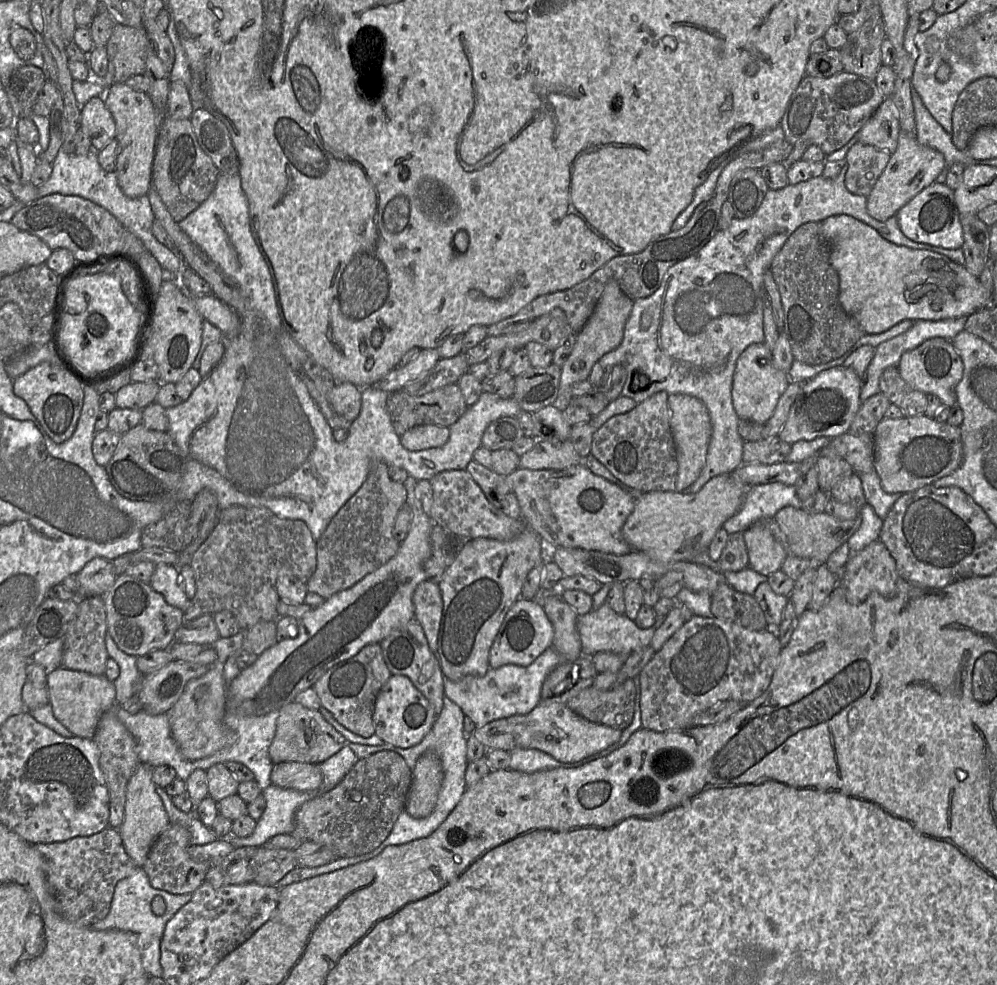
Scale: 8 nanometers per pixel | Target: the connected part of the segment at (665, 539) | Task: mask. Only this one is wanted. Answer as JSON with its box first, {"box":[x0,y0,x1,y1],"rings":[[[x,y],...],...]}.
{"box":[622,473,749,562],"rings":[[[730,473],[711,478],[698,492],[693,494],[674,491],[645,493],[634,500],[633,510],[622,527],[622,537],[632,551],[642,552],[654,561],[693,562],[695,557],[708,550],[713,537],[723,524],[739,511],[749,489],[749,486],[737,481]]]}

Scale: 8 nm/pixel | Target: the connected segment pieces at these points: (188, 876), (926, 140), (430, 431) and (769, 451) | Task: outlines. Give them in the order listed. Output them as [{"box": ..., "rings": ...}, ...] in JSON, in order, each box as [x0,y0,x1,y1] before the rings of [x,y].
[{"box":[142,824,211,894],"rings":[[[169,824],[168,828],[159,835],[142,867],[154,888],[172,894],[188,894],[193,893],[205,881],[211,865],[193,860],[187,853],[190,845],[192,845],[190,832],[178,824]]]},{"box":[911,86,981,184],"rings":[[[913,86],[911,96],[915,113],[917,140],[925,146],[938,150],[945,158],[945,167],[938,175],[936,182],[945,184],[948,171],[954,163],[961,163],[964,166],[981,164],[981,162],[976,162],[976,159],[972,158],[967,150],[959,150],[954,145],[952,135],[947,133],[931,115]]]},{"box":[401,425,450,451],"rings":[[[420,425],[407,430],[401,435],[402,445],[411,451],[441,447],[450,436],[449,427],[438,425]]]},{"box":[742,436,792,465],"rings":[[[778,436],[756,442],[744,442],[742,465],[772,465],[786,462],[791,449],[792,445],[782,441]]]}]

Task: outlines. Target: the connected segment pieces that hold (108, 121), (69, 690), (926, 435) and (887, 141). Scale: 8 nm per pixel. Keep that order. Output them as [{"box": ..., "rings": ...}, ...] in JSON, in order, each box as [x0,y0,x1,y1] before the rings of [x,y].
[{"box":[80,98,116,152],"rings":[[[91,98],[80,110],[81,129],[96,152],[104,149],[116,137],[114,118],[102,98]]]},{"box":[47,667,116,739],"rings":[[[59,667],[49,672],[47,689],[55,718],[74,736],[81,738],[92,739],[101,716],[116,704],[114,683],[105,675],[92,675]]]},{"box":[872,415,962,494],"rings":[[[926,415],[883,419],[872,433],[874,440],[874,471],[878,474],[883,490],[890,494],[912,493],[954,472],[962,462],[960,427],[938,422]]]},{"box":[858,97,900,153],"rings":[[[887,97],[858,132],[858,138],[861,143],[894,153],[898,147],[900,132],[898,110],[893,100]]]}]

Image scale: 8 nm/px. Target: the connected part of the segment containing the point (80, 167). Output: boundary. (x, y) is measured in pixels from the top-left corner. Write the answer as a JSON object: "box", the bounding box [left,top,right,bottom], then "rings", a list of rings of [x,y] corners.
{"box":[37,149,184,277],"rings":[[[60,149],[51,163],[52,171],[49,179],[37,187],[39,198],[59,193],[63,195],[80,196],[103,207],[115,216],[126,230],[132,232],[145,245],[146,249],[156,258],[167,275],[177,277],[184,266],[180,254],[173,253],[161,244],[152,234],[152,224],[155,220],[149,198],[147,195],[139,198],[129,198],[120,189],[116,172],[107,172],[99,164],[97,153],[85,155],[67,153]]]}

